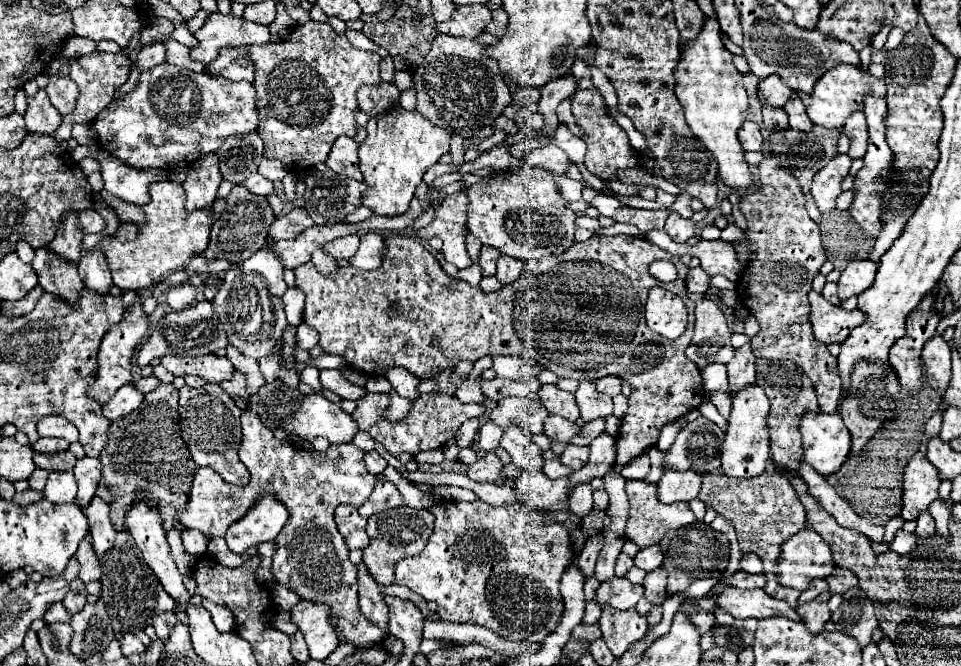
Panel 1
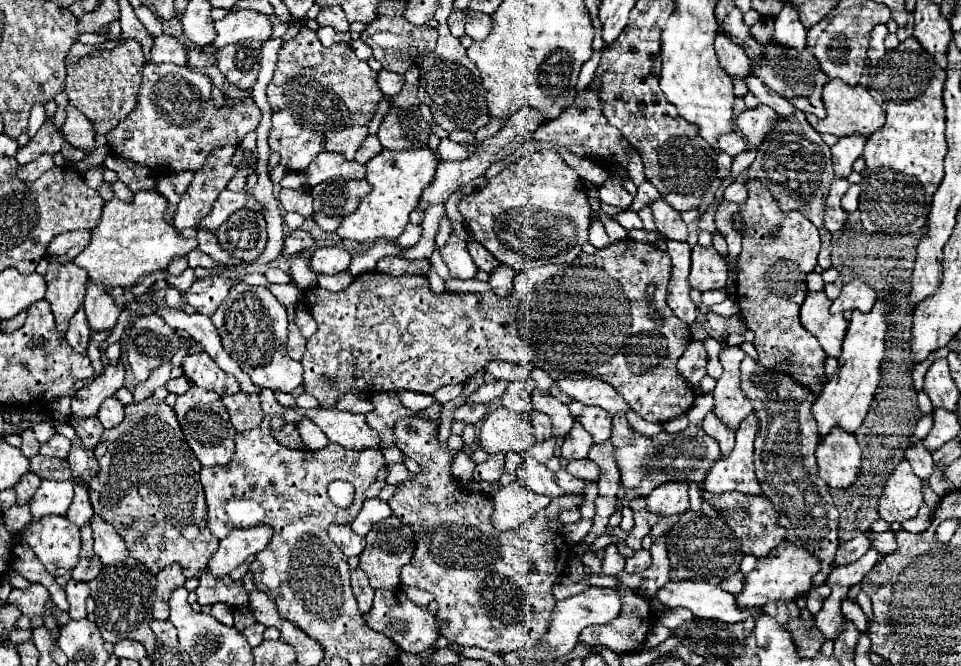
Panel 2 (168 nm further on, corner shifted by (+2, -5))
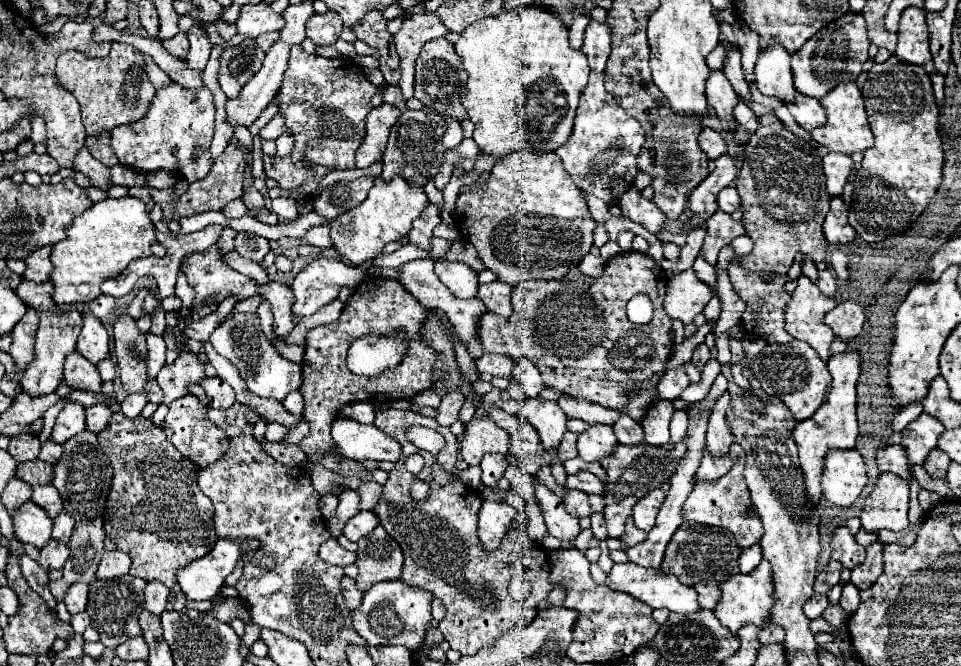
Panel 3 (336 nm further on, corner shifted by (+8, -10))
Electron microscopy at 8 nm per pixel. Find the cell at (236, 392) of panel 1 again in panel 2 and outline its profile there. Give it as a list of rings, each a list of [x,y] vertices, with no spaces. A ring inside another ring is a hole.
[[[240,390],[238,394],[230,394],[222,398],[222,402],[230,412],[230,420],[238,432],[256,428],[264,418],[264,412],[256,394],[246,394]]]

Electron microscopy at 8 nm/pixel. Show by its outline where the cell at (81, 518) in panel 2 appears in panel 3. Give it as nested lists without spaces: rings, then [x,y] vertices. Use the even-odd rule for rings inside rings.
[[[62,511],[54,521],[52,539],[56,539],[58,543],[68,543],[70,535],[72,535],[72,527],[74,527],[74,519],[66,511]]]

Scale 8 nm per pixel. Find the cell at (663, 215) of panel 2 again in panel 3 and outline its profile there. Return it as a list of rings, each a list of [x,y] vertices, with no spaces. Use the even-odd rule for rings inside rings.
[[[636,187],[628,189],[622,197],[620,197],[620,209],[622,213],[632,219],[634,223],[642,225],[644,229],[648,229],[650,233],[658,233],[664,231],[664,213],[656,207],[654,201],[644,199],[640,195],[640,191]]]

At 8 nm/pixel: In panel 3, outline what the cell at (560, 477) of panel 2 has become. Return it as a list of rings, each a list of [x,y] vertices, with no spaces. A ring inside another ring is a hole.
[[[568,489],[564,507],[566,507],[566,511],[568,511],[570,515],[574,515],[574,517],[590,517],[590,515],[592,515],[588,495],[582,493],[582,491],[572,491],[572,489]]]

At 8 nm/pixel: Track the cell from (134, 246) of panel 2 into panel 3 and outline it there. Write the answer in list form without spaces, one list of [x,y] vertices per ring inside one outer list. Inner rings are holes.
[[[106,197],[78,215],[66,231],[66,237],[52,245],[52,299],[62,303],[84,303],[100,295],[100,285],[124,271],[130,261],[150,255],[150,245],[156,241],[154,225],[144,203],[136,197]]]

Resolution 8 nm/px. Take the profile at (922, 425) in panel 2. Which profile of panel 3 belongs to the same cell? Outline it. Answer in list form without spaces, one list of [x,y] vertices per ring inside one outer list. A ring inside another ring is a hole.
[[[892,445],[892,447],[882,447],[876,453],[876,461],[878,461],[878,471],[892,471],[896,475],[906,477],[908,473],[908,461],[906,461],[906,451],[900,445]]]

